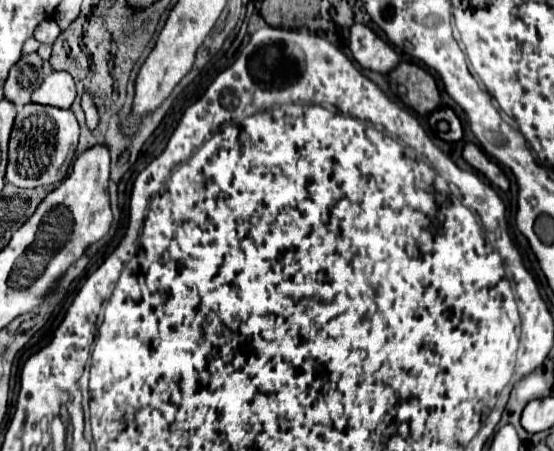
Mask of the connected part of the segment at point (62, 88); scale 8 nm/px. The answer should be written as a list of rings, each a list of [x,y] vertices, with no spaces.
[[[52,72],[44,78],[38,90],[34,90],[32,100],[34,104],[46,104],[54,108],[68,110],[76,98],[76,86],[68,72]]]

